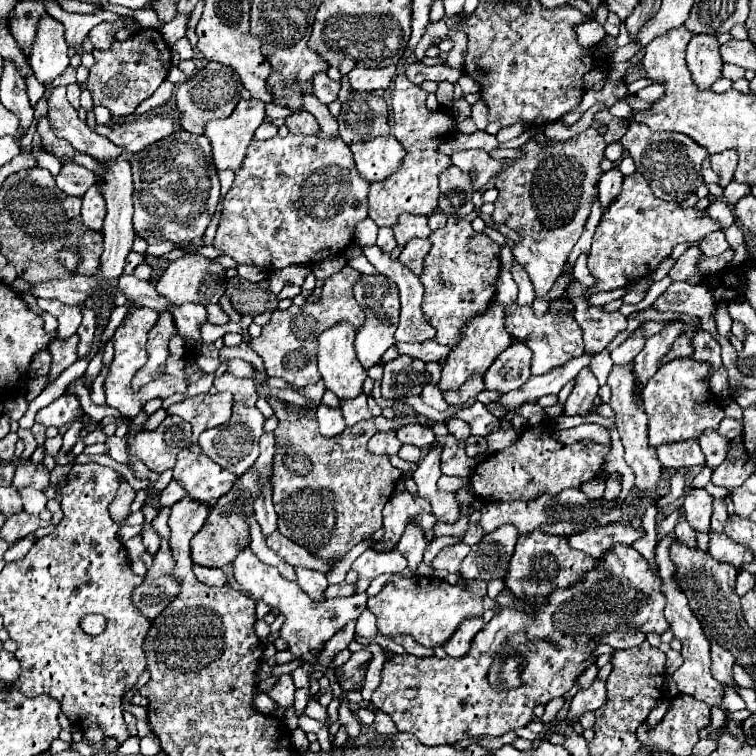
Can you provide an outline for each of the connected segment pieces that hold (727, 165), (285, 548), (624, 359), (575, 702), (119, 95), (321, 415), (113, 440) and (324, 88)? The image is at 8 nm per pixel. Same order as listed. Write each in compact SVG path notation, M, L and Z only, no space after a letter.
M721 152L717 156L711 156L711 168L715 174L719 174L721 188L725 188L733 180L735 166L737 166L737 152Z
M275 530L269 538L267 538L267 546L277 552L287 564L291 566L303 566L303 568L309 568L309 570L317 570L317 572L327 572L331 562L329 560L323 560L323 558L317 558L317 556L311 556L311 552L303 546L297 546L293 540L281 536L279 530Z
M637 330L633 336L629 336L621 346L617 346L617 348L611 352L613 364L627 364L627 362L631 362L631 360L641 352L643 346L645 346L645 338L643 338L643 334Z
M593 680L593 684L589 688L581 688L575 698L571 700L571 708L567 714L569 724L573 724L575 718L579 718L583 712L587 710L597 710L599 706L603 706L607 700L607 688L605 688L605 680Z
M137 30L123 42L113 42L107 50L93 50L95 64L89 70L87 88L93 102L111 110L113 116L129 116L167 78L171 68L171 48L159 30Z
M319 404L317 408L317 422L319 422L319 432L323 436L337 436L347 426L339 408L327 408L323 404Z
M116 435L110 436L107 439L106 445L111 458L119 463L128 464L127 447L124 439Z
M319 72L313 76L313 94L323 102L323 104L329 104L337 98L339 94L339 82L331 80L325 72Z

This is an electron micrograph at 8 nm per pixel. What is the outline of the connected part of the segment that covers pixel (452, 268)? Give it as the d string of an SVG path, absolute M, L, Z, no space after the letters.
M449 216L447 224L431 232L433 248L423 262L423 272L419 276L425 294L423 294L423 316L437 330L437 342L443 346L457 344L461 328L477 312L483 312L495 296L495 280L499 276L499 250L489 236L477 234L471 228L471 222L459 216Z

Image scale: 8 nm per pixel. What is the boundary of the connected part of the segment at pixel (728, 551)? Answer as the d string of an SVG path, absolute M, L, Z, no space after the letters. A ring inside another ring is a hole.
M709 530L709 554L721 562L729 562L733 566L741 566L743 562L751 562L753 554L747 546L733 542L727 534L717 534Z

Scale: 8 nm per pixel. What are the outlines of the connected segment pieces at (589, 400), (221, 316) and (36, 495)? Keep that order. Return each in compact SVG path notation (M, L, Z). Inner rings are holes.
M583 368L577 376L577 384L573 388L573 392L569 394L567 402L565 402L565 414L567 416L575 416L575 414L589 414L589 408L593 406L593 400L597 396L597 390L600 385L597 378L593 376L593 372L589 368Z
M218 304L206 306L207 321L214 325L224 325L229 322L229 317Z
M27 486L27 488L19 490L19 494L23 498L23 510L29 512L29 514L39 514L47 504L47 496L41 490Z

